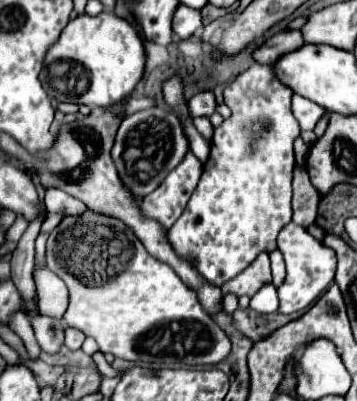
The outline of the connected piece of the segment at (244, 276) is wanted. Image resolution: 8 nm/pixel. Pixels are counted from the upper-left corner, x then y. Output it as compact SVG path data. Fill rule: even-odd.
M260 252L256 256L256 260L246 268L242 270L236 278L232 278L230 282L226 282L222 286L222 294L226 292L232 292L236 296L254 296L258 292L260 286L264 286L266 282L270 282L272 276L270 276L270 260L268 260L268 254L266 252Z

